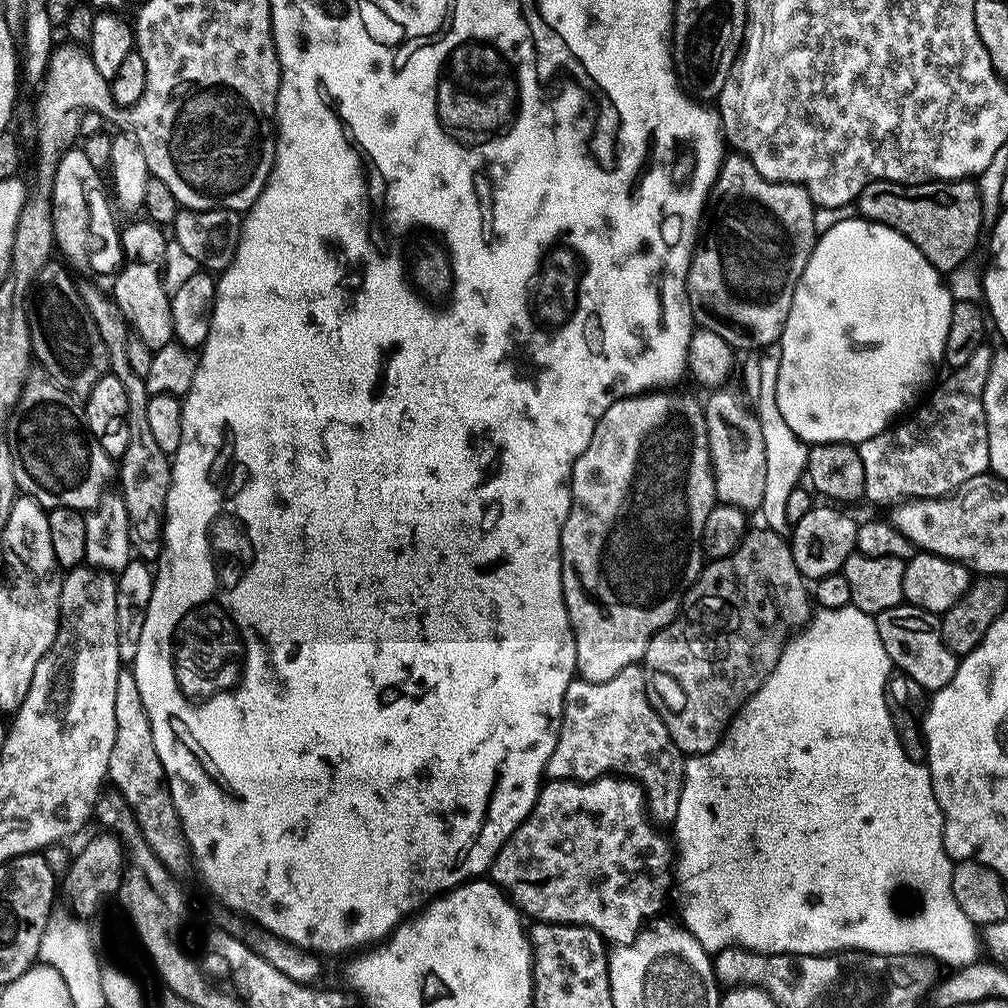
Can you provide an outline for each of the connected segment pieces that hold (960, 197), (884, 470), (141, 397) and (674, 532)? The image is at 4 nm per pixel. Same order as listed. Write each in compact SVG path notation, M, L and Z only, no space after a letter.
M971 179L926 184L899 184L875 180L854 201L859 215L875 224L885 224L902 234L941 274L957 271L980 240L980 223L986 220L980 189Z
M980 344L966 366L949 371L949 376L931 389L932 397L915 409L916 416L909 415L904 418L909 420L901 419L885 432L859 444L862 470L866 474L864 500L867 503L895 506L912 500L937 500L952 495L972 478L989 471L984 391L994 351L990 344Z
M124 364L124 372L120 372L116 377L118 382L122 382L122 386L126 386L130 426L130 442L126 446L126 454L118 460L118 491L123 496L126 506L133 553L145 562L156 562L159 561L160 552L164 549L164 511L168 491L172 485L172 465L169 453L158 447L157 440L150 435L150 425L146 423L149 395L144 385L144 377L134 374L130 364Z
M649 390L638 396L627 396L624 400L614 400L612 405L606 410L606 414L602 414L600 421L596 423L594 430L594 438L590 438L590 446L586 450L582 450L582 454L578 458L578 462L574 462L572 467L572 505L570 506L570 514L566 518L566 522L562 526L562 538L560 539L560 569L562 570L562 590L564 591L564 601L566 602L566 610L570 618L570 626L574 634L574 646L576 647L576 671L579 679L586 682L610 682L610 678L614 678L614 674L618 674L618 670L626 670L626 666L631 664L640 664L646 654L646 646L650 646L650 638L654 638L654 634L658 634L658 630L662 630L672 620L680 615L680 601L684 599L686 589L689 587L690 581L694 581L700 577L700 570L706 563L704 549L700 546L700 524L694 522L692 524L692 516L702 518L706 514L710 514L710 510L716 507L718 501L716 498L716 483L712 477L712 455L708 449L708 435L706 434L706 418L704 417L704 405L701 397L691 396L688 392L672 392L676 390Z

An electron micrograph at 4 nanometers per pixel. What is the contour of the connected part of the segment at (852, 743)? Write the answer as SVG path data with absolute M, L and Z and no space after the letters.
M851 606L839 608L838 610L819 609L808 622L806 629L796 637L789 640L778 658L778 666L762 682L762 686L757 692L744 703L743 708L736 713L731 724L728 725L724 739L718 747L710 750L701 756L690 756L684 761L684 789L682 798L678 802L678 814L674 821L676 828L675 845L678 847L678 861L674 870L674 880L684 891L684 924L683 927L692 933L697 945L709 954L715 954L724 948L749 948L752 952L763 952L766 956L827 956L838 952L873 952L879 956L899 956L901 958L920 958L916 956L933 956L936 960L941 960L944 964L949 964L949 969L961 968L963 964L974 964L982 956L982 936L978 931L977 925L972 923L966 914L962 914L962 906L958 906L958 898L954 898L952 889L952 870L954 862L946 854L944 849L944 815L934 798L932 789L932 776L928 772L927 763L917 762L906 754L906 750L900 741L900 733L897 732L892 718L889 697L884 697L884 691L888 688L888 675L894 672L894 665L890 657L886 654L886 646L882 646L882 638L878 638L878 626L875 619L869 613L858 610Z

